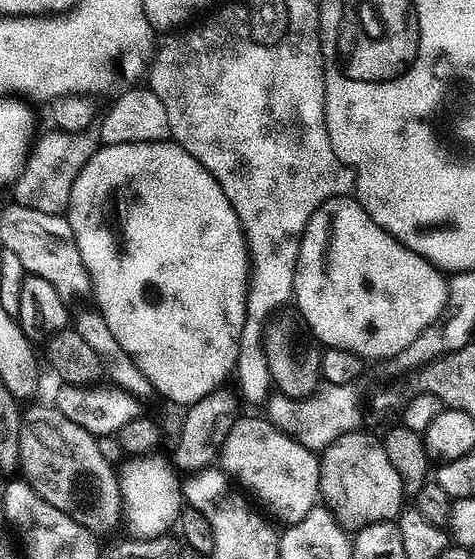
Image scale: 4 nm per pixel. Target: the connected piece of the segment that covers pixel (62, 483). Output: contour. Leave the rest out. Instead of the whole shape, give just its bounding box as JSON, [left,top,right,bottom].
[18,404,122,531]

